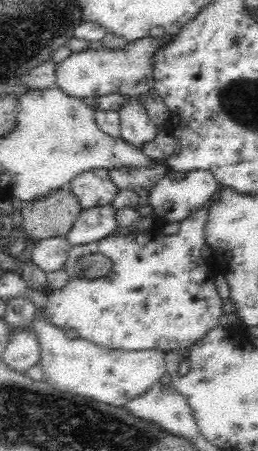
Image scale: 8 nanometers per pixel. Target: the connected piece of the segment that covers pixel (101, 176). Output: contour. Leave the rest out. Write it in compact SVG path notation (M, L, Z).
M91 169L78 174L69 182L69 188L77 197L82 211L112 204L119 189L107 169Z

